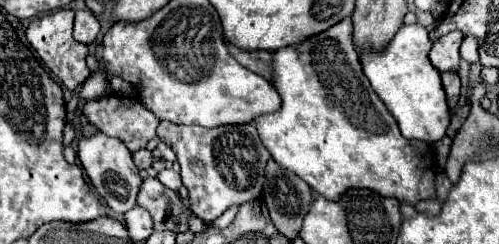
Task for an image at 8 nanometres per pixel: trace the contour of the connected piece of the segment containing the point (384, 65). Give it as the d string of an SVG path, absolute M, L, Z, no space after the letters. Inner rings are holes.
M403 24L383 52L361 52L363 72L369 78L375 94L397 120L401 134L427 144L441 140L449 126L449 106L445 100L441 74L433 64L429 64L431 44L433 42L421 24Z

